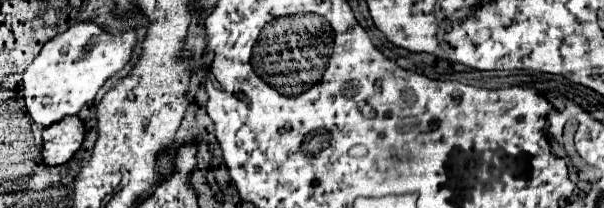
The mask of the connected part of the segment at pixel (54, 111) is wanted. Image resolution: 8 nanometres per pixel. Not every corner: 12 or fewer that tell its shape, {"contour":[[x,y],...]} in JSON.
{"contour":[[75,22],[23,72],[47,128],[93,102],[129,62],[135,28]]}

